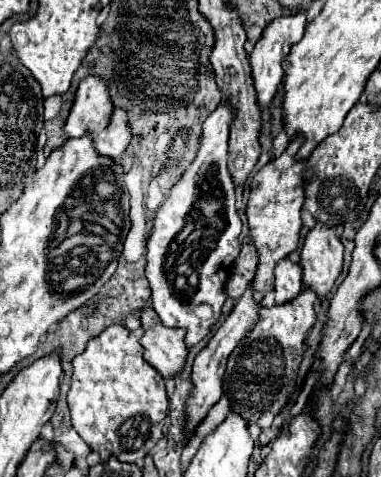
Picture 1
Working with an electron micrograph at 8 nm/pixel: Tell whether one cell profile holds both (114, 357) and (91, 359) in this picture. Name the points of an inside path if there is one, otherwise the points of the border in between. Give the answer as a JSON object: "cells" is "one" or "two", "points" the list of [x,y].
{"cells":"one","points":[[103,360]]}

